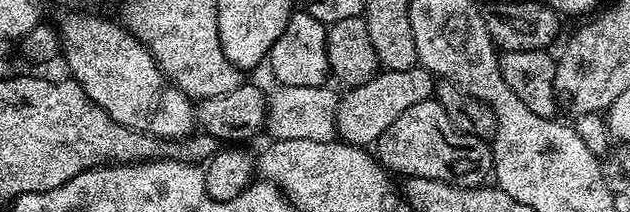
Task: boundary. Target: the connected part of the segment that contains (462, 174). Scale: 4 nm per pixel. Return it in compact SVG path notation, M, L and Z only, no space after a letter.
M432 99L422 101L409 111L404 111L385 127L385 131L373 146L374 156L380 165L392 174L403 173L404 178L420 177L448 181L463 189L482 186L492 176L491 147L484 138L461 131L445 115L439 102Z

